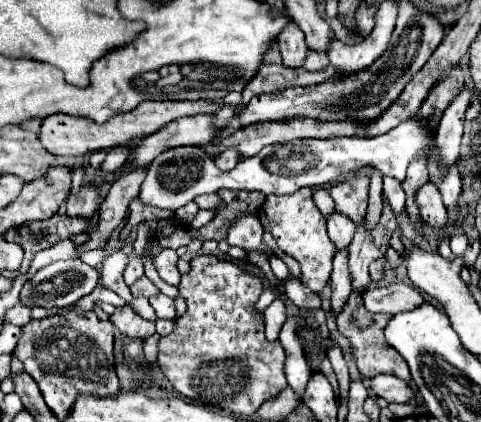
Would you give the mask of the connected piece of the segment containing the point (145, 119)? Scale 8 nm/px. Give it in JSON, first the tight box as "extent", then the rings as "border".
{"extent":[39,101,217,155],"border":[[[143,101],[133,111],[113,115],[113,119],[109,119],[109,123],[103,123],[103,125],[97,125],[85,117],[71,117],[65,113],[55,113],[55,115],[49,115],[43,119],[39,139],[41,139],[41,145],[45,149],[49,149],[49,153],[53,153],[53,155],[85,155],[85,153],[93,153],[93,151],[101,151],[101,149],[129,145],[131,139],[147,137],[147,135],[155,133],[157,129],[161,129],[163,125],[167,125],[169,121],[179,119],[183,115],[215,113],[215,111],[217,111],[217,105],[213,105],[211,101],[161,101],[161,103]]]}

